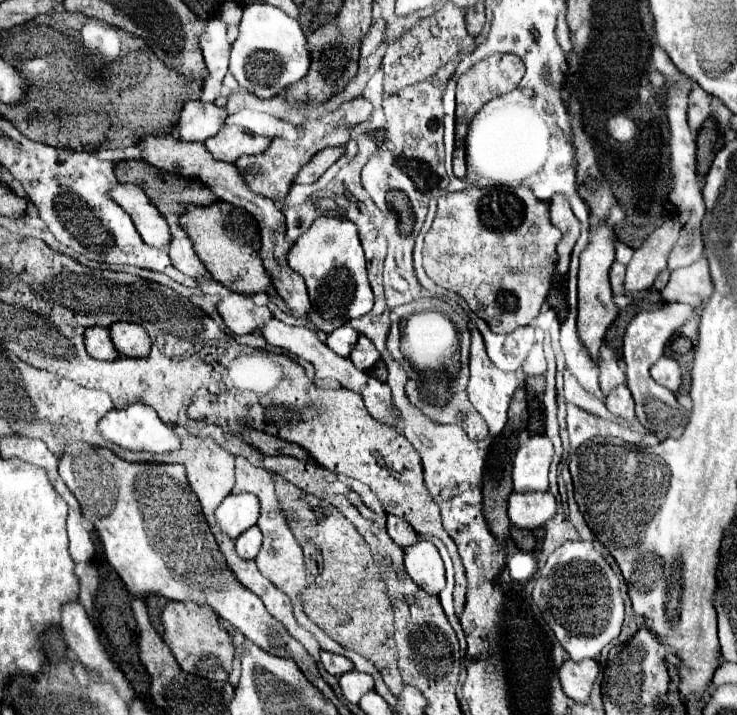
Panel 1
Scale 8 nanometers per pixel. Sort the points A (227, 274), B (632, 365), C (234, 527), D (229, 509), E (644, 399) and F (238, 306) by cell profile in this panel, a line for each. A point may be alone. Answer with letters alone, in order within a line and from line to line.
A
B E
C D
F

